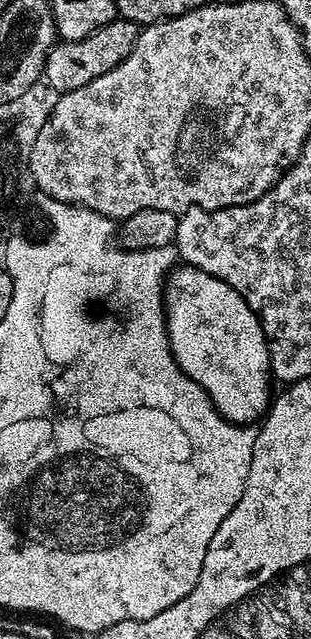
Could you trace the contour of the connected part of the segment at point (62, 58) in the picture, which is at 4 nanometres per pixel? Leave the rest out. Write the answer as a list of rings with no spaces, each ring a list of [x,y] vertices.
[[[119,17],[80,41],[55,42],[54,48],[46,58],[45,82],[50,82],[55,87],[55,92],[65,93],[88,85],[88,81],[96,81],[96,77],[104,77],[104,73],[116,69],[120,61],[130,56],[134,43],[138,40],[139,30],[139,24]]]

